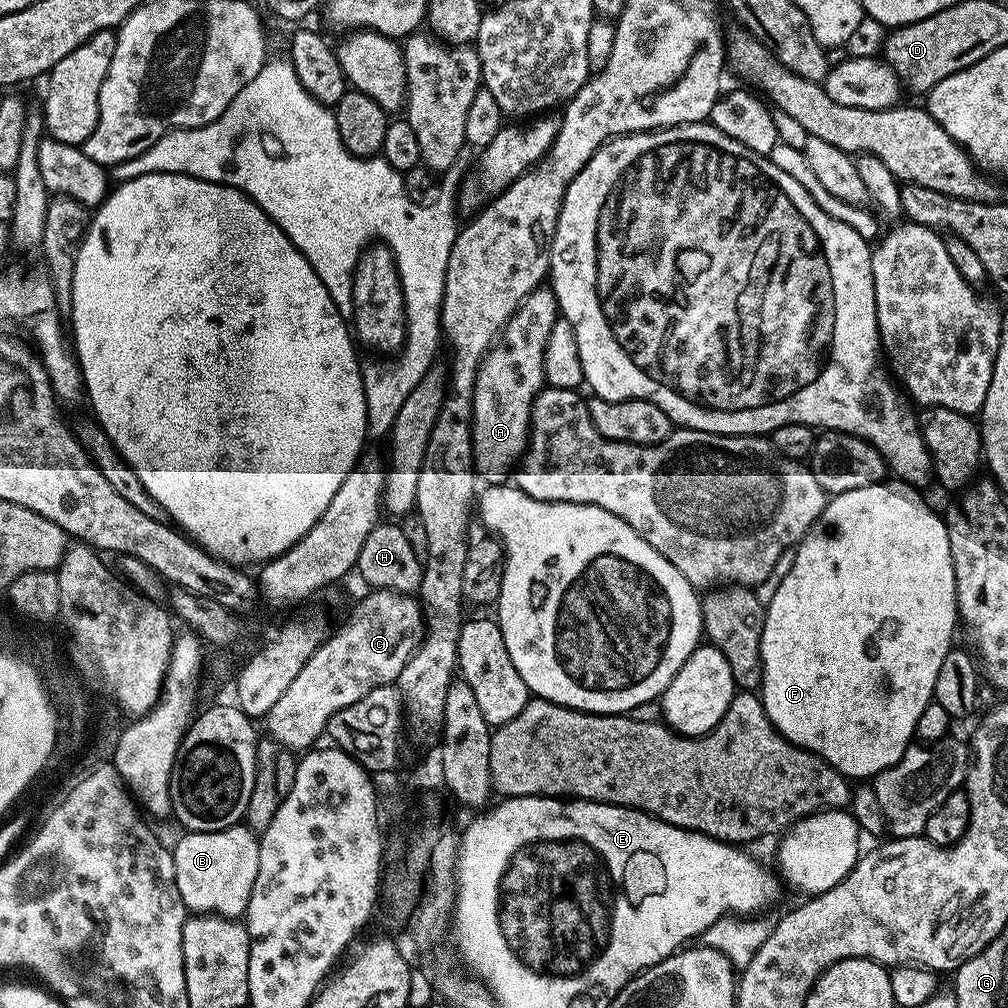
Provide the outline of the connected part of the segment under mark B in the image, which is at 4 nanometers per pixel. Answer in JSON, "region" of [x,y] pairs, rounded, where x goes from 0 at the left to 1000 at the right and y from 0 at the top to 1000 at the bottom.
{"region":[[[239,815],[224,823],[184,824],[182,828],[170,846],[177,887],[181,887],[184,902],[190,907],[241,910],[246,904],[248,883],[252,883],[252,871],[256,871],[258,834],[255,826]]]}

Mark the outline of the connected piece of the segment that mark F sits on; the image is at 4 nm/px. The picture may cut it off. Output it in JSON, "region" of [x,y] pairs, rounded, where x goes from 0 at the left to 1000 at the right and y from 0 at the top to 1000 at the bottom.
{"region":[[[893,478],[851,482],[851,486],[828,489],[817,503],[810,521],[790,541],[784,565],[780,573],[776,573],[770,580],[768,593],[764,593],[758,605],[754,642],[756,677],[752,689],[758,697],[760,708],[775,730],[780,731],[785,738],[799,742],[809,750],[814,750],[820,758],[827,759],[830,766],[838,772],[868,772],[893,755],[901,739],[906,737],[915,704],[919,704],[919,700],[926,697],[931,665],[935,665],[935,653],[938,653],[938,649],[946,642],[944,630],[948,627],[948,619],[950,623],[950,608],[940,522],[936,511],[932,507],[929,509],[913,492],[916,491],[905,481]]]}

